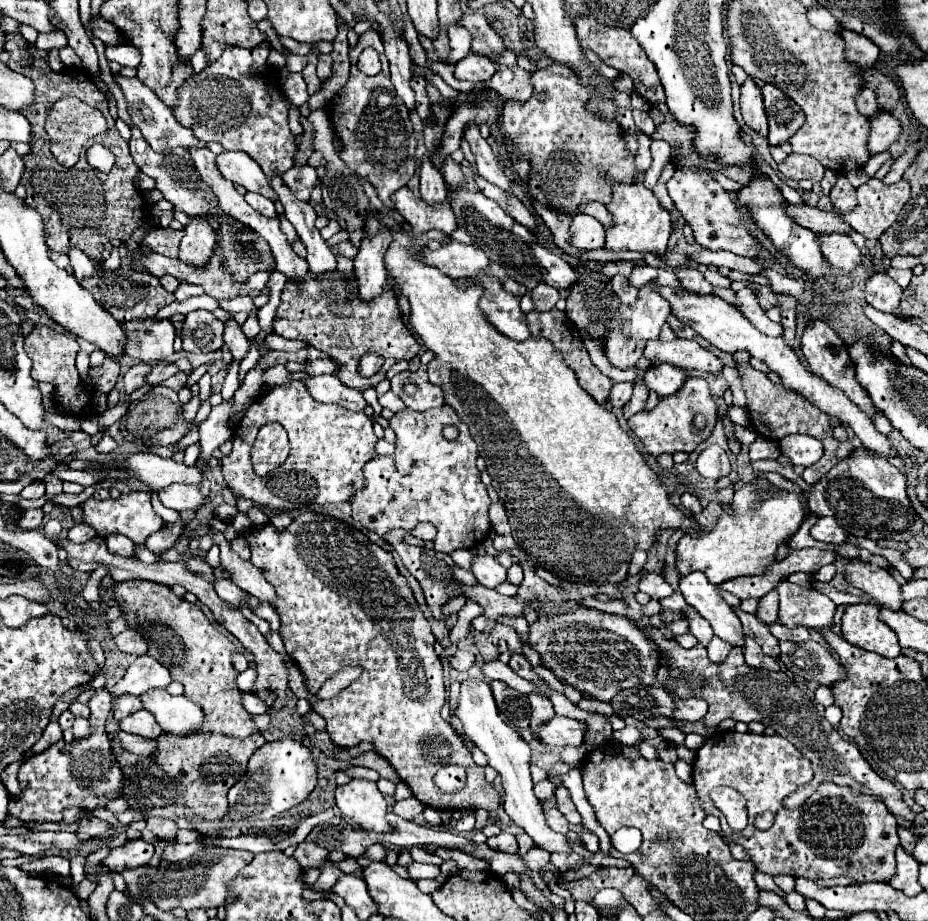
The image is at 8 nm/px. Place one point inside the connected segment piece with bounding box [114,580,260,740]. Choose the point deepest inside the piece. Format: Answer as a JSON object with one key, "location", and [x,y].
{"location":[179,636]}

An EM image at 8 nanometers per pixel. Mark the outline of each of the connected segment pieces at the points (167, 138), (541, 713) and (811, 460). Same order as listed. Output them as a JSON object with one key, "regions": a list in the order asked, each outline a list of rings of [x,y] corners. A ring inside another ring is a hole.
{"regions":[[[[114,74],[114,80],[120,84],[126,100],[128,100],[128,112],[130,112],[130,118],[132,118],[132,124],[136,124],[140,130],[142,130],[142,136],[148,140],[148,144],[152,146],[154,152],[160,152],[160,146],[162,148],[176,148],[176,146],[182,146],[182,148],[192,148],[192,146],[206,146],[202,144],[200,140],[196,140],[196,136],[192,134],[190,128],[184,128],[180,124],[176,124],[170,108],[150,90],[146,88],[140,80],[136,78],[124,78],[120,74]]],[[[532,692],[528,694],[530,706],[532,706],[532,720],[530,720],[530,728],[536,736],[536,724],[540,724],[540,720],[548,720],[548,716],[554,714],[554,708],[548,700],[548,696],[544,696],[542,692]]],[[[790,434],[780,440],[780,450],[784,456],[792,460],[792,464],[812,466],[822,458],[822,444],[820,440],[808,434]]]]}

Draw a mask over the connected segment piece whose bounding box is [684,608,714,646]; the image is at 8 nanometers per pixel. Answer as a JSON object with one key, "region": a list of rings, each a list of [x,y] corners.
{"region":[[[688,608],[686,612],[684,612],[686,616],[688,616],[688,626],[690,626],[690,634],[692,636],[696,636],[698,638],[698,642],[700,644],[704,644],[704,646],[708,646],[708,642],[712,640],[712,636],[714,636],[714,632],[712,632],[712,626],[694,610],[694,608]]]}

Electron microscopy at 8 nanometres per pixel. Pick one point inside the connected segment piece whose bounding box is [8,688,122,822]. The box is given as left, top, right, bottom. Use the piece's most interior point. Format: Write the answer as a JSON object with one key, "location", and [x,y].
{"location":[86,775]}

